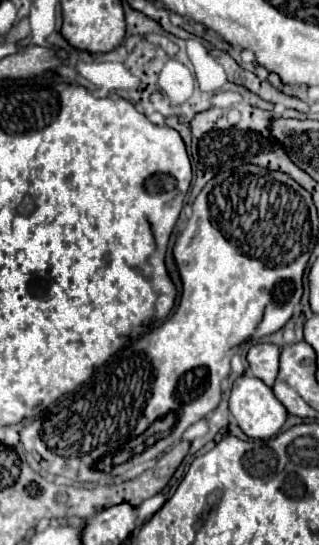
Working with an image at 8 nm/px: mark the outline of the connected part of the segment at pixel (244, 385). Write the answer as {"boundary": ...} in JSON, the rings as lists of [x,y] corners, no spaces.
{"boundary":[[[243,374],[233,382],[231,396],[229,396],[229,412],[233,414],[239,428],[249,438],[261,438],[261,440],[267,440],[267,438],[275,436],[281,430],[281,426],[285,424],[285,420],[287,420],[287,410],[275,398],[273,390],[269,386],[265,386],[259,378],[251,376],[251,374]]]}

